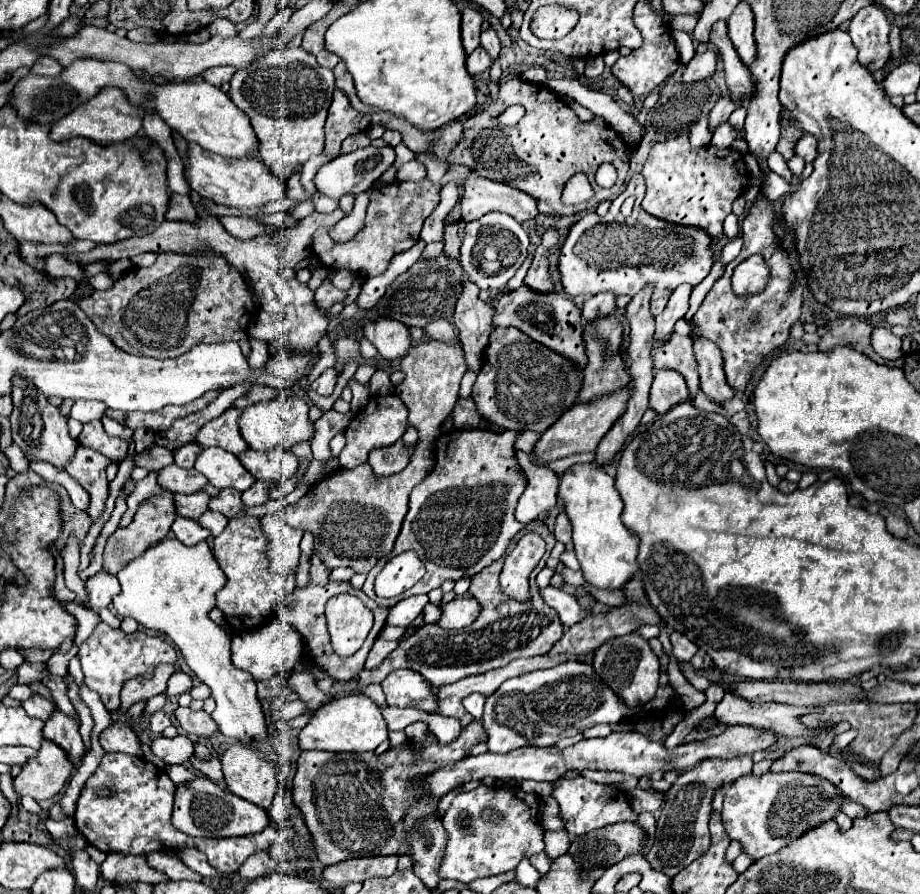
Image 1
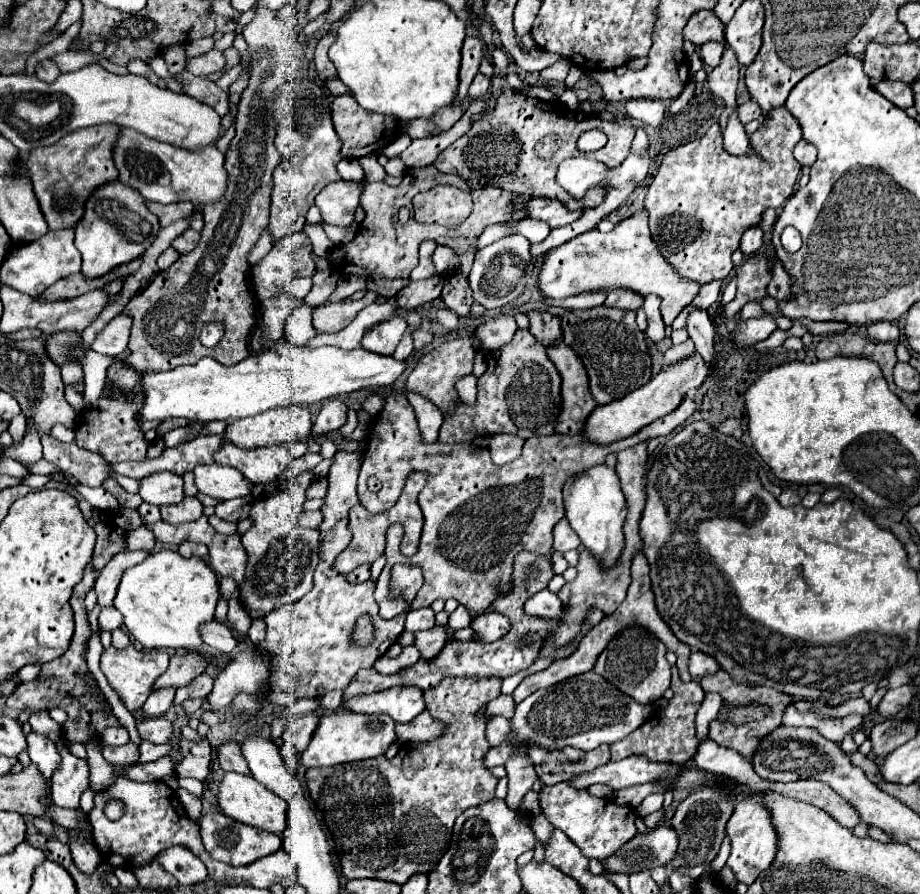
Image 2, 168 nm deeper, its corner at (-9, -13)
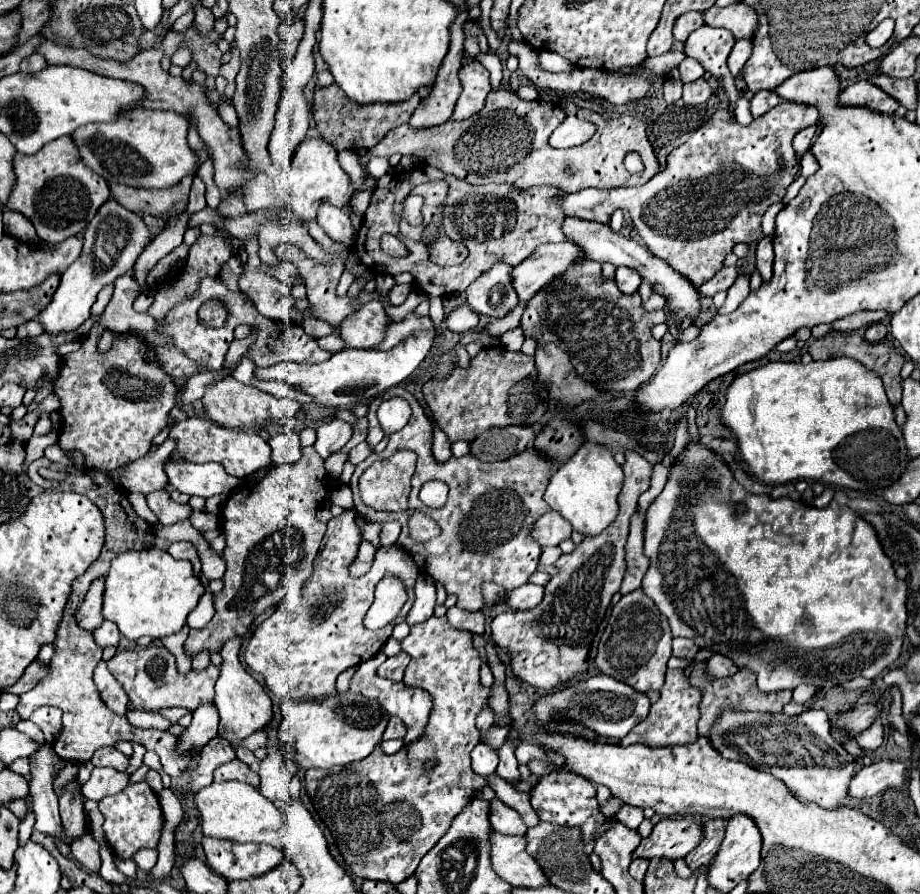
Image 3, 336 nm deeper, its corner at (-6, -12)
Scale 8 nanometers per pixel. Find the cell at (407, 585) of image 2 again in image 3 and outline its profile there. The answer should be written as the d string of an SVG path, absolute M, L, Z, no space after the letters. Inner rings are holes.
M344 511L340 517L334 517L328 523L322 541L324 545L314 563L314 571L302 587L300 615L272 613L254 631L244 649L246 665L254 673L260 673L266 689L270 689L278 697L324 699L328 695L334 695L336 677L342 671L360 665L380 653L382 645L392 635L392 623L388 625L388 629L368 631L362 619L370 603L374 601L374 587L382 577L398 577L408 593L408 601L400 609L400 615L394 619L396 623L402 623L406 619L414 603L414 581L418 577L418 567L398 545L382 547L382 551L376 551L372 569L366 575L352 577L348 573L348 567L354 563L358 545L362 541L354 517L354 511Z

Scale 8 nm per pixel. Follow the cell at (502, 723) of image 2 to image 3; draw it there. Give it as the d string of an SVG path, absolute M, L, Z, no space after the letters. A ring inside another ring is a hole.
M506 739L500 749L500 765L496 769L496 775L506 779L510 785L516 785L522 781L520 771L518 771L518 761L514 757L514 749L516 749L516 745L510 739Z

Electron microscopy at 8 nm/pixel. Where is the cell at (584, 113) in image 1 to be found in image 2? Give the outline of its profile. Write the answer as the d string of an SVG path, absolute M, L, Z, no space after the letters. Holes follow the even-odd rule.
M595 129L583 133L578 139L577 147L581 152L594 152L602 148L606 142L606 135Z

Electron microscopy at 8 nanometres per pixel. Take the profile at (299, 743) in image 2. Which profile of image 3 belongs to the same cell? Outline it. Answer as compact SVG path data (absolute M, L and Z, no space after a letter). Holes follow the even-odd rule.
M270 747L268 757L260 761L260 793L262 797L270 799L278 809L286 807L290 803L288 783L290 783L290 771L286 765L286 755L280 747Z

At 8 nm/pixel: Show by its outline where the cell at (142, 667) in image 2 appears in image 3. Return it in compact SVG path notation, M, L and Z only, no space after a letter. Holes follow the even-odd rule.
M162 645L142 651L120 651L108 661L108 671L126 689L130 705L146 711L160 711L162 707L184 707L188 711L196 711L200 705L212 703L214 683L220 675L220 669L214 665L208 665L202 671L190 669L188 673L176 673L178 667L174 655Z

